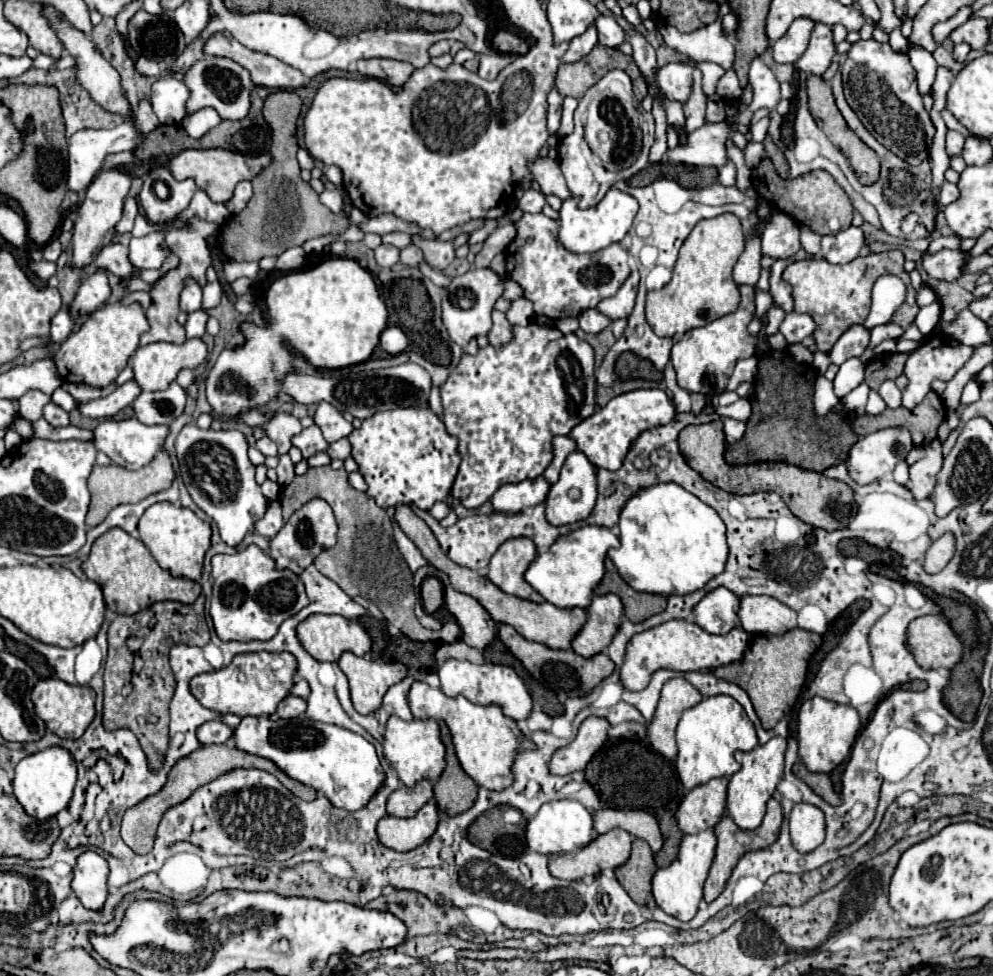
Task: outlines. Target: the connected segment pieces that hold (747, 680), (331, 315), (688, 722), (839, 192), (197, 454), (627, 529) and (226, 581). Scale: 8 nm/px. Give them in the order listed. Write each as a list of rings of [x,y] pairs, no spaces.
[[[792,629],[784,635],[756,635],[750,643],[750,647],[744,653],[742,661],[722,665],[714,669],[712,673],[720,679],[726,679],[730,683],[736,683],[742,687],[754,709],[756,715],[760,717],[760,723],[766,731],[774,729],[780,719],[794,707],[798,701],[798,695],[802,691],[802,685],[806,681],[806,669],[808,669],[808,659],[812,653],[822,645],[822,637],[806,631],[806,629]]]
[[[346,257],[328,259],[314,269],[292,271],[278,277],[268,289],[266,307],[268,307],[266,325],[260,327],[252,321],[244,321],[238,327],[238,333],[244,337],[244,343],[232,349],[224,349],[208,373],[206,395],[208,395],[208,403],[216,413],[234,415],[252,407],[264,407],[278,401],[282,375],[296,371],[294,353],[304,353],[304,359],[312,361],[314,367],[342,369],[348,365],[364,363],[372,355],[374,347],[378,345],[380,333],[386,329],[386,321],[388,321],[388,309],[380,299],[372,275],[364,267],[360,267],[358,261]]]
[[[728,695],[704,697],[692,709],[686,709],[678,729],[676,729],[676,743],[678,743],[678,757],[676,757],[676,771],[690,791],[708,783],[710,779],[730,777],[738,771],[738,761],[734,759],[736,751],[752,751],[758,745],[758,737],[754,731],[752,721],[744,713],[744,709]]]
[[[764,157],[752,173],[752,187],[756,189],[758,197],[762,197],[766,203],[790,215],[800,225],[810,227],[818,235],[834,235],[838,231],[848,229],[852,223],[854,207],[844,189],[834,181],[834,177],[828,171],[810,171],[796,179],[782,179],[774,169],[772,161]]]
[[[194,423],[186,425],[176,437],[176,453],[180,473],[192,501],[216,521],[220,537],[226,545],[238,547],[242,539],[254,533],[254,523],[266,513],[270,499],[262,495],[254,479],[254,465],[248,459],[250,443],[240,431],[200,429]]]
[[[660,483],[642,489],[634,495],[620,513],[620,547],[610,549],[608,557],[614,561],[622,579],[636,591],[654,595],[688,595],[700,591],[714,575],[720,575],[726,567],[726,555],[730,547],[726,543],[726,525],[720,515],[698,497],[688,493],[676,483]]]
[[[250,545],[248,549],[234,555],[214,555],[212,577],[214,585],[210,617],[214,621],[216,635],[222,641],[272,639],[284,619],[292,617],[308,605],[300,577],[288,569],[278,571],[268,553],[256,545]]]

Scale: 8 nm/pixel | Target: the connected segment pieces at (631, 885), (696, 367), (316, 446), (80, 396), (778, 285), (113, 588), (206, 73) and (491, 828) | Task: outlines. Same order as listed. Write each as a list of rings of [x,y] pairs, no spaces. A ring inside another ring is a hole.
[[[634,839],[632,855],[626,865],[616,869],[616,877],[638,905],[648,905],[652,895],[652,875],[656,871],[654,853],[644,839]]]
[[[740,285],[742,301],[740,307],[724,315],[710,325],[692,329],[684,333],[684,337],[672,347],[672,365],[678,375],[678,385],[690,393],[702,393],[702,395],[720,395],[726,389],[726,383],[734,371],[734,365],[738,359],[748,359],[756,355],[756,345],[758,337],[752,337],[748,333],[748,323],[754,317],[754,287],[750,285]]]
[[[312,425],[312,427],[304,429],[300,435],[296,435],[292,439],[292,445],[296,445],[302,451],[302,455],[308,459],[320,451],[326,451],[328,441],[322,437],[322,431],[316,425]]]
[[[62,383],[62,389],[66,393],[70,393],[78,403],[90,403],[90,399],[102,399],[102,395],[110,395],[110,391],[114,391],[114,387],[118,387],[116,383],[110,383],[106,389],[94,389],[88,387],[84,383]]]
[[[776,259],[776,263],[772,265],[772,273],[770,273],[770,293],[774,297],[774,305],[778,305],[786,313],[790,313],[794,309],[794,299],[792,299],[790,285],[782,279],[782,271],[784,271],[786,265],[788,263],[784,259]]]
[[[110,529],[94,541],[88,561],[82,563],[82,571],[90,581],[102,587],[108,609],[118,615],[134,615],[156,601],[180,601],[190,605],[202,593],[202,587],[196,581],[172,577],[168,571],[160,569],[146,545],[122,529]]]
[[[208,57],[204,61],[198,61],[190,71],[186,71],[184,83],[190,89],[190,99],[186,105],[188,115],[202,107],[214,107],[222,119],[244,119],[248,115],[250,89],[254,83],[250,79],[250,73],[238,63],[224,57]]]
[[[498,807],[486,811],[468,827],[468,839],[474,845],[502,857],[520,857],[526,851],[524,825],[506,825]]]

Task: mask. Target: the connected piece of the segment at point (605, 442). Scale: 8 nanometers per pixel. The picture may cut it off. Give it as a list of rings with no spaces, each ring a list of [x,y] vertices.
[[[636,389],[610,399],[606,407],[598,409],[592,417],[576,425],[570,431],[570,437],[576,441],[578,451],[582,451],[592,465],[616,471],[618,467],[622,467],[622,459],[626,457],[626,451],[630,451],[630,443],[634,443],[634,439],[638,439],[642,431],[660,427],[662,423],[670,423],[674,415],[676,405],[662,389]]]

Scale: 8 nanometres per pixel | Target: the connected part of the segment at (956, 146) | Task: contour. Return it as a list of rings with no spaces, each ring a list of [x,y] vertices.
[[[948,131],[946,133],[946,153],[948,153],[948,157],[960,155],[962,147],[964,147],[964,137],[958,131]]]

